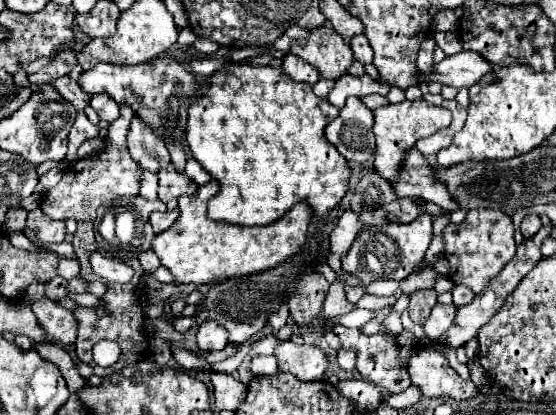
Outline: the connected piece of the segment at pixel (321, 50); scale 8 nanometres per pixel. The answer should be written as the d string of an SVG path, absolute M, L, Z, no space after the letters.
M328 24L312 30L306 40L294 38L290 52L314 64L320 70L320 76L334 80L354 62L348 42Z

